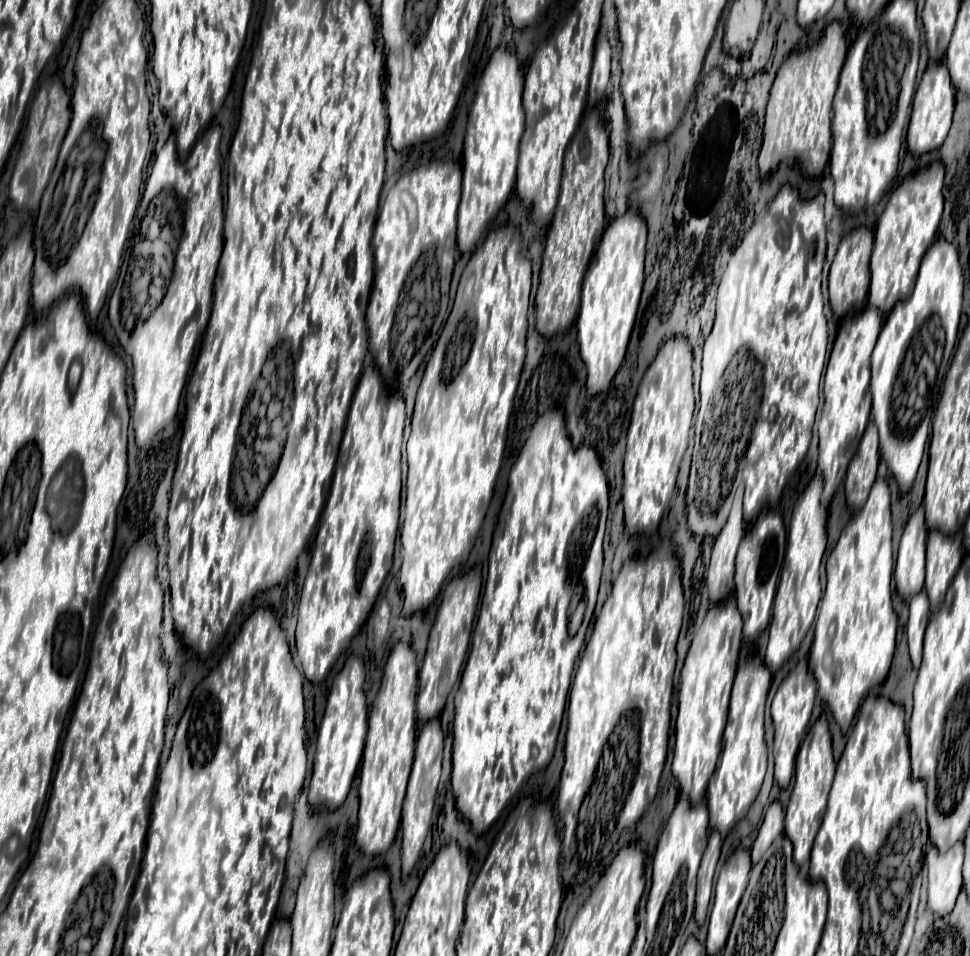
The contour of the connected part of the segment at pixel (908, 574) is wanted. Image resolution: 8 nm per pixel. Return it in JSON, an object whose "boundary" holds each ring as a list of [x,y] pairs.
{"boundary":[[[920,505],[908,519],[894,567],[894,579],[898,593],[908,599],[924,585],[924,551],[928,529],[924,523],[924,507]]]}

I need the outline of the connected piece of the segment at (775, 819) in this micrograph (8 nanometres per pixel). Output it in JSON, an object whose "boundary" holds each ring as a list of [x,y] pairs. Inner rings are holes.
{"boundary":[[[774,801],[768,811],[764,813],[764,821],[760,825],[758,837],[752,845],[752,863],[756,863],[762,853],[770,847],[770,843],[784,831],[784,811],[780,807],[780,801]]]}

